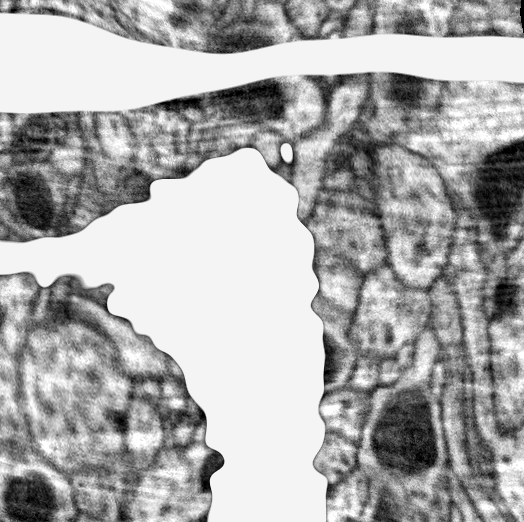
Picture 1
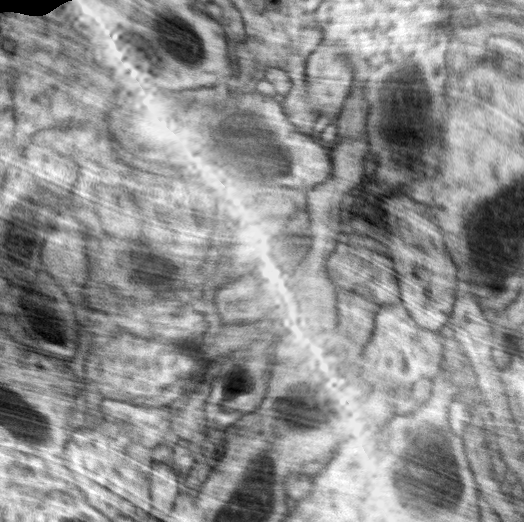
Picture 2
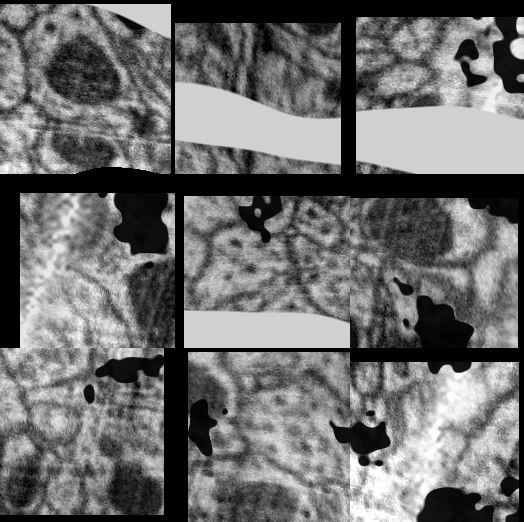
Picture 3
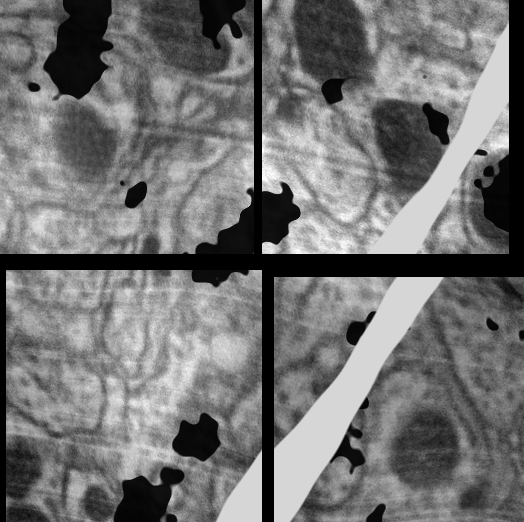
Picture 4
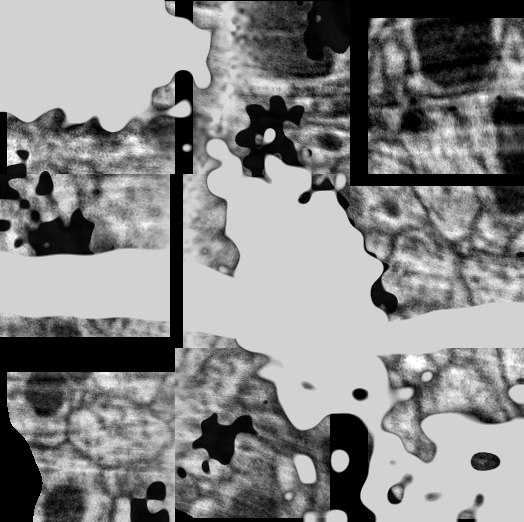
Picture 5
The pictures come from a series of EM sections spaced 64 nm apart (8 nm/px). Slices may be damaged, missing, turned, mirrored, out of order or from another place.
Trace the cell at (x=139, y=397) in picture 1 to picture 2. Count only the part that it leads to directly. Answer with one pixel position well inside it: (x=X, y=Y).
(x=164, y=484)

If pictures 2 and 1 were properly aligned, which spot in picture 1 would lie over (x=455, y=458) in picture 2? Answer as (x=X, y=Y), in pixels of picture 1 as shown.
(x=432, y=425)

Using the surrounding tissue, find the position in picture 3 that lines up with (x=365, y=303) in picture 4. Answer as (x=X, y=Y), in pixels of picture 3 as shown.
(x=256, y=277)

